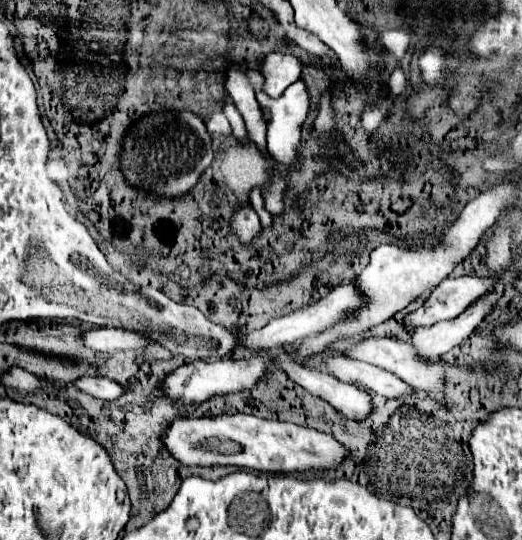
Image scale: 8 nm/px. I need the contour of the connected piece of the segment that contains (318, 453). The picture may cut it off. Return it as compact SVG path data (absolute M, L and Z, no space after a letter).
M253 415L179 417L161 435L163 447L183 465L239 465L259 471L307 471L329 469L345 457L345 447L315 429L259 419Z

